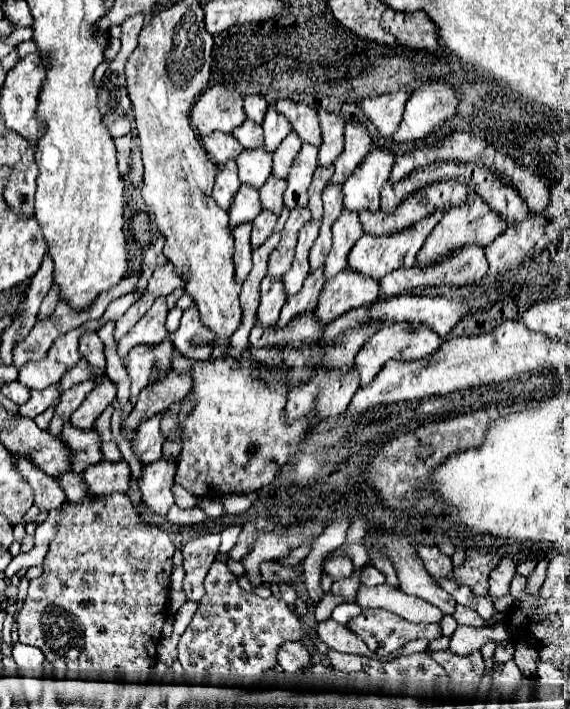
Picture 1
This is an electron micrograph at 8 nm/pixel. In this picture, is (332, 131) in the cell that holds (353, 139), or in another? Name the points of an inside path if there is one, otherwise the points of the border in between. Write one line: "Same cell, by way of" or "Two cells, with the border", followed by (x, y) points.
Two cells, with the border (333, 166), (333, 162), (340, 156), (340, 153), (344, 150), (343, 134), (345, 131), (345, 123)

